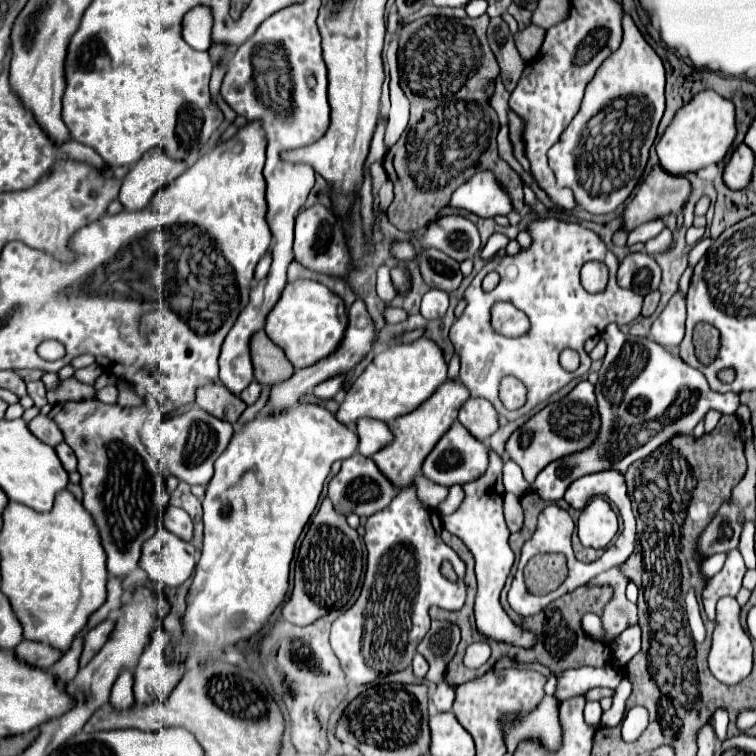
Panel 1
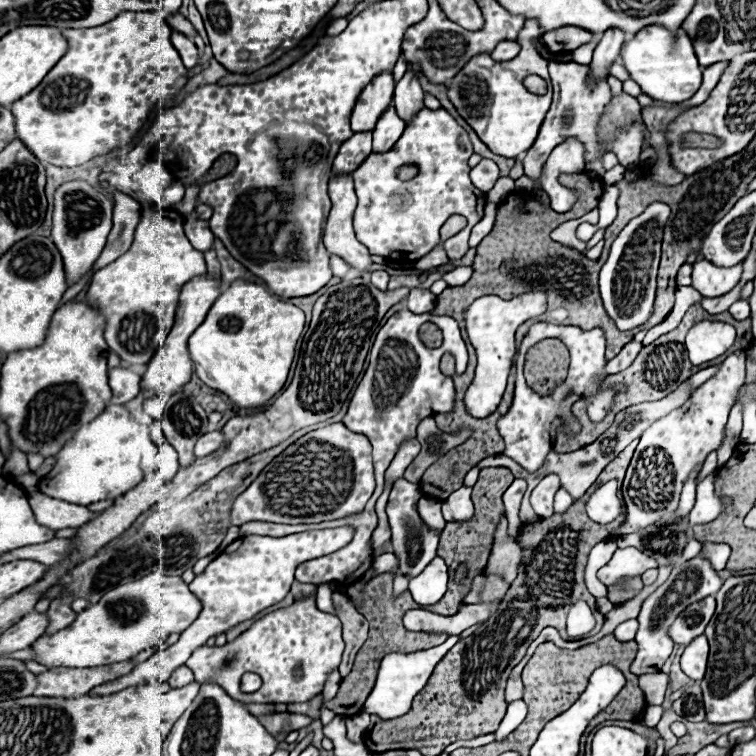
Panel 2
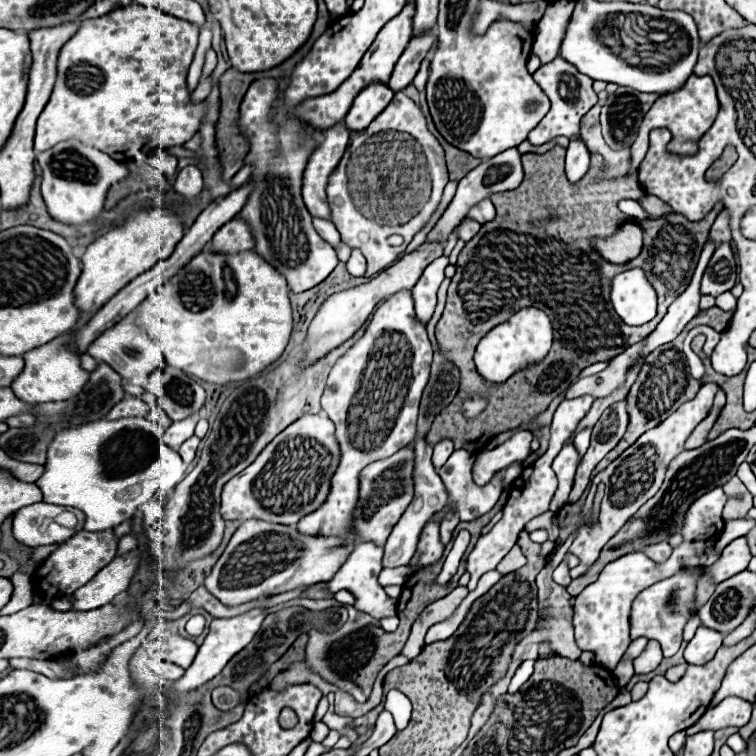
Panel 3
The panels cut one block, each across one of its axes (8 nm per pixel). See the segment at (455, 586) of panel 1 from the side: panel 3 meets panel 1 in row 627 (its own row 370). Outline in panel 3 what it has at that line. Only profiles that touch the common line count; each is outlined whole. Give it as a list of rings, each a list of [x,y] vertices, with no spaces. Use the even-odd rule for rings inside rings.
[[[398,292],[398,294],[390,296],[372,314],[372,320],[370,320],[364,336],[334,364],[334,368],[328,376],[328,386],[322,396],[322,408],[328,412],[330,420],[336,424],[336,432],[338,432],[336,438],[340,442],[342,462],[336,470],[336,476],[332,478],[332,492],[328,494],[328,500],[316,512],[312,512],[312,516],[304,516],[304,520],[298,522],[300,534],[336,536],[342,540],[346,540],[352,534],[354,508],[358,504],[358,490],[360,490],[358,476],[360,476],[362,468],[368,466],[370,462],[388,458],[414,440],[418,404],[420,404],[420,396],[428,384],[430,364],[432,364],[432,344],[430,344],[426,326],[420,324],[420,320],[414,314],[414,302],[412,302],[410,292]],[[384,332],[400,332],[402,336],[384,336]]]

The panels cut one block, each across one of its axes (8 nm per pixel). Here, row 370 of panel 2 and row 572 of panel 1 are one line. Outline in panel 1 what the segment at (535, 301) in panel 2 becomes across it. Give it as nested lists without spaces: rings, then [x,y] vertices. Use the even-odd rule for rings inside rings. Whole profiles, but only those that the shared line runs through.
[[[488,448],[488,454],[490,454],[490,458],[488,458],[488,468],[486,468],[484,476],[468,482],[468,484],[462,484],[464,500],[454,514],[442,518],[442,526],[450,534],[458,536],[474,556],[477,579],[474,615],[478,630],[484,636],[494,638],[498,642],[508,642],[514,646],[530,648],[532,644],[536,644],[536,636],[532,632],[524,632],[522,628],[518,628],[510,620],[510,616],[504,612],[504,608],[500,606],[500,590],[504,588],[504,582],[510,574],[510,568],[514,562],[514,552],[508,546],[510,532],[508,532],[504,516],[502,516],[502,498],[506,492],[504,484],[502,484],[504,460],[492,448]]]

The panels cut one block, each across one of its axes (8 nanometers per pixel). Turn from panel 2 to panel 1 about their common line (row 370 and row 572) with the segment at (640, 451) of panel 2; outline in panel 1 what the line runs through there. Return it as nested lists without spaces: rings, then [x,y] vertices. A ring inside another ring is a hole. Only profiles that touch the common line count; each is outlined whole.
[[[738,550],[726,552],[724,568],[716,576],[712,576],[702,590],[702,604],[704,604],[704,610],[710,620],[714,620],[714,616],[716,616],[718,598],[738,594],[744,572],[746,572],[746,566],[744,566],[744,560],[740,558],[740,552]]]

